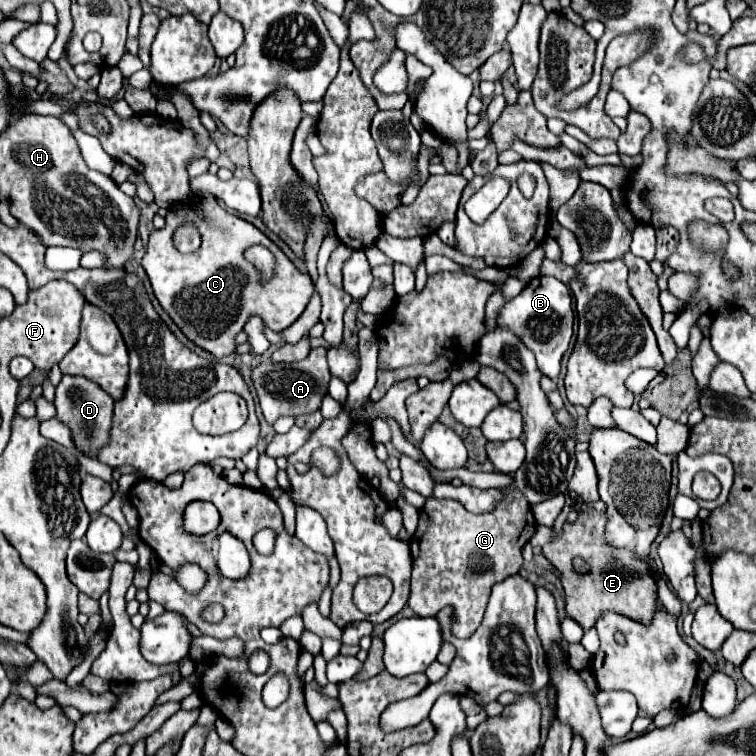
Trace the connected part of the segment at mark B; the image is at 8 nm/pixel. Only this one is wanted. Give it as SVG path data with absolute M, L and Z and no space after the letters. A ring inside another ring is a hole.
M547 275L531 279L515 299L507 301L501 307L497 315L497 325L511 329L525 343L525 347L533 351L537 367L543 375L547 375L549 379L557 379L561 357L567 351L573 335L573 309L571 309L569 287L559 279Z

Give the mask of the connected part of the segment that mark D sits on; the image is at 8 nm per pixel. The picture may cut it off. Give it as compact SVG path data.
M63 375L61 383L55 387L55 407L57 407L57 419L69 425L73 431L73 439L77 447L87 453L89 457L97 455L97 447L105 445L105 439L109 439L109 423L113 415L113 399L99 389L93 381L85 377L71 377Z

